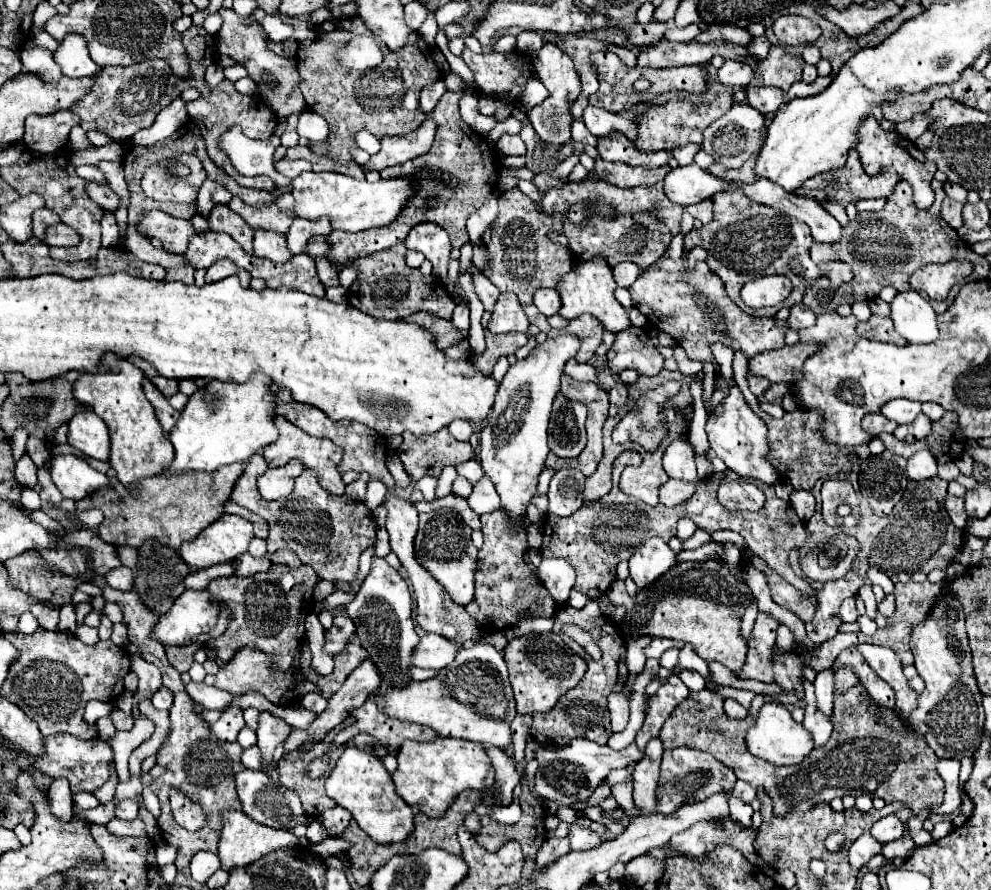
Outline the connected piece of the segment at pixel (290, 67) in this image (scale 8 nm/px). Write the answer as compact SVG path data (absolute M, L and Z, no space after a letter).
M219 10L219 14L223 16L225 24L221 26L221 30L215 36L217 50L221 54L225 54L225 56L231 56L241 66L245 66L249 76L259 76L259 80L257 80L259 92L263 94L265 104L273 110L273 114L277 118L287 118L289 114L301 110L305 106L305 100L303 100L303 94L299 90L297 64L293 60L289 60L289 58L281 58L281 56L273 54L271 50L267 50L267 42L269 40L265 36L265 32L261 30L263 28L261 24L245 26L243 20L247 20L247 18L237 16L233 10Z

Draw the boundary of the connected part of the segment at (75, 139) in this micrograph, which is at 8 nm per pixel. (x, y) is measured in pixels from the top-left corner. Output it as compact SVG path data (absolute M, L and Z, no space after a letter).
M80 125L74 126L69 134L69 139L75 150L84 150L93 147Z

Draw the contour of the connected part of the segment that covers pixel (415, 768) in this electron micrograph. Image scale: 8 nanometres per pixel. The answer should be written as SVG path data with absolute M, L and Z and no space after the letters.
M437 738L433 742L415 742L405 740L397 752L397 770L393 772L393 784L397 794L419 812L427 814L429 818L443 818L449 806L463 790L485 790L493 786L493 770L489 770L489 756L485 748L475 742L465 742L457 738Z

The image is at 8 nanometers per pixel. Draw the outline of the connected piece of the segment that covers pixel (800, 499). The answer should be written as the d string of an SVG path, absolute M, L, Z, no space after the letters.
M795 490L795 492L789 496L789 502L791 502L793 510L797 512L797 516L799 516L803 522L807 522L807 520L813 516L813 512L815 512L815 498L813 498L813 494L807 492L807 490Z

